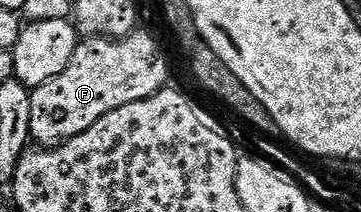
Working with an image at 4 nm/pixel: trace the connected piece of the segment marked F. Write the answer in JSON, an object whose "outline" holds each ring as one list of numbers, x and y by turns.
{"outline":[[136,29,122,39,83,38,64,73,56,73,52,81,44,81,44,85,31,90,30,138,39,148,59,147,72,137,80,137,84,129,92,129,112,109,132,105,132,101,144,101,167,86,170,71,162,47,142,30]]}

